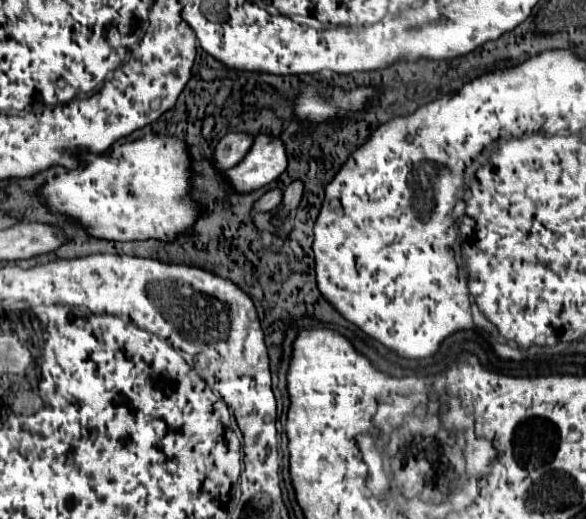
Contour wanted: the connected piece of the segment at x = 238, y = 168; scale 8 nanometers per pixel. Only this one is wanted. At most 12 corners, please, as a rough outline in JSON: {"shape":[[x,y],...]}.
{"shape":[[258,134],[226,170],[238,192],[258,190],[288,166],[282,138]]}

